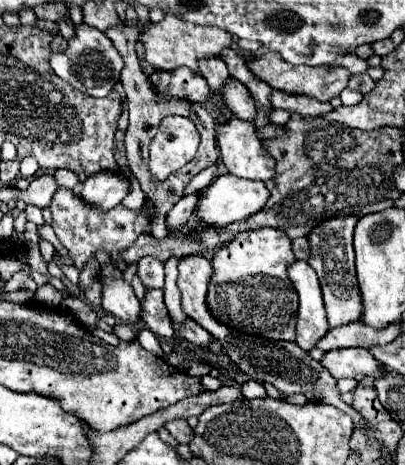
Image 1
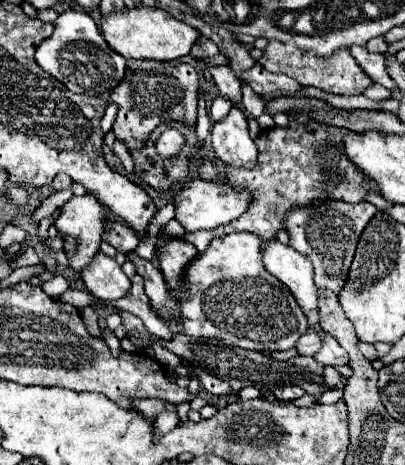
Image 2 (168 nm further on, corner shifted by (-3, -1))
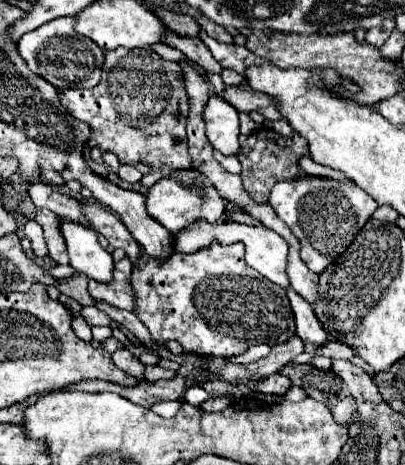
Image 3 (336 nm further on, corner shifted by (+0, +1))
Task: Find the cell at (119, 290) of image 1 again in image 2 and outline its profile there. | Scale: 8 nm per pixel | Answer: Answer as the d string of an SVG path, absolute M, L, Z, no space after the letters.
M96 252L92 264L80 272L86 288L102 300L118 300L130 290L130 278L122 272L118 262L104 252Z

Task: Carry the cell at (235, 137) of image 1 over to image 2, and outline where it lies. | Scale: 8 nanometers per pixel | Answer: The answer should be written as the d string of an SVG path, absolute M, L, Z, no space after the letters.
M236 106L230 108L228 116L214 122L212 126L212 148L216 156L238 168L254 168L258 150L248 134L248 120Z

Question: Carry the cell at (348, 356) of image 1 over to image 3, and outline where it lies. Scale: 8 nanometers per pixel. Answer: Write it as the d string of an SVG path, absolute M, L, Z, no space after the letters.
M287 290L293 314L295 314L295 324L297 324L297 334L305 344L305 352L299 354L293 362L311 362L315 356L319 356L317 352L321 350L321 346L325 344L325 330L321 328L321 322L317 320L313 308L295 292L295 290Z

